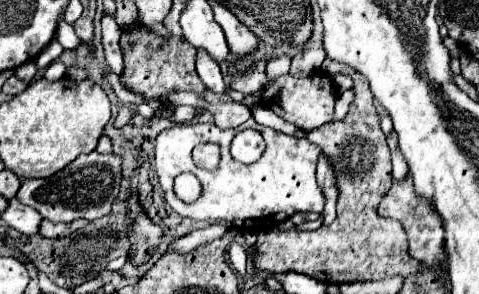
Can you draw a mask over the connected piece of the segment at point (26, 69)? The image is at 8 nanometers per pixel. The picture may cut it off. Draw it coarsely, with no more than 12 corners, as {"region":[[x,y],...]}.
{"region":[[26,62],[16,70],[16,76],[30,84],[36,76],[36,64]]}

